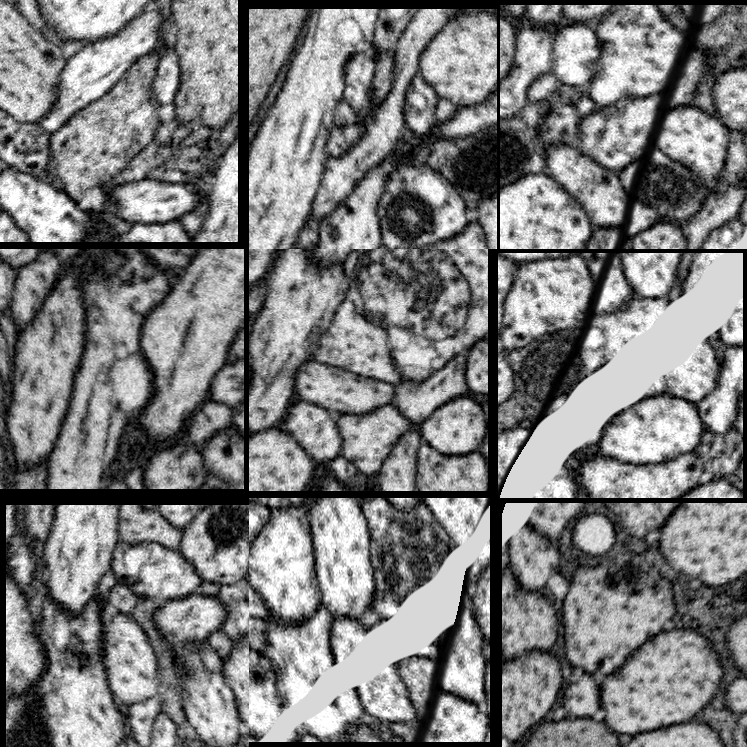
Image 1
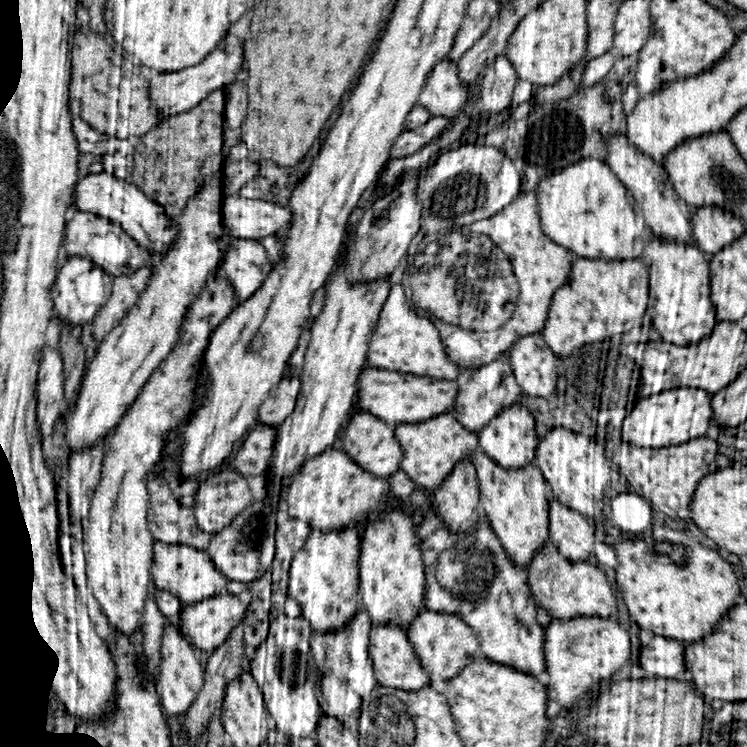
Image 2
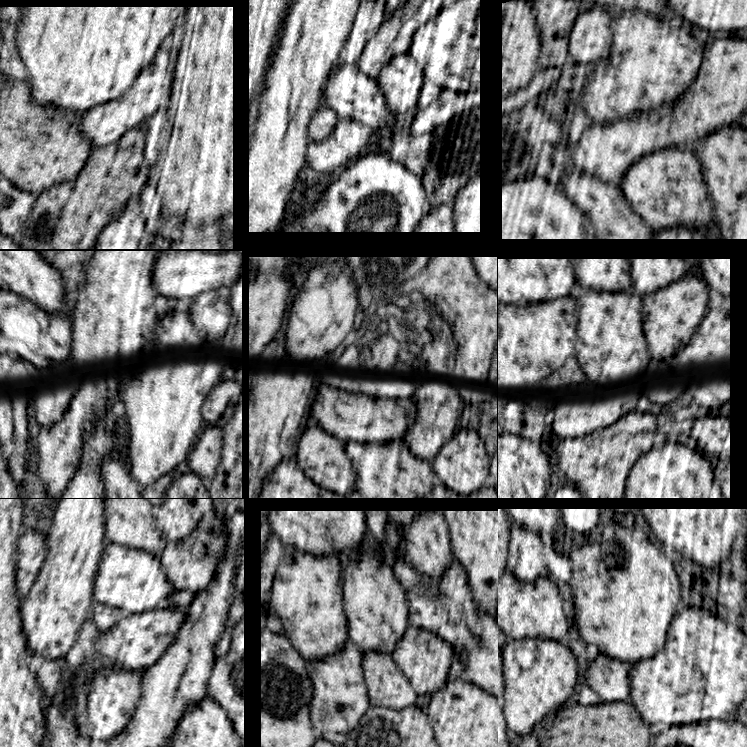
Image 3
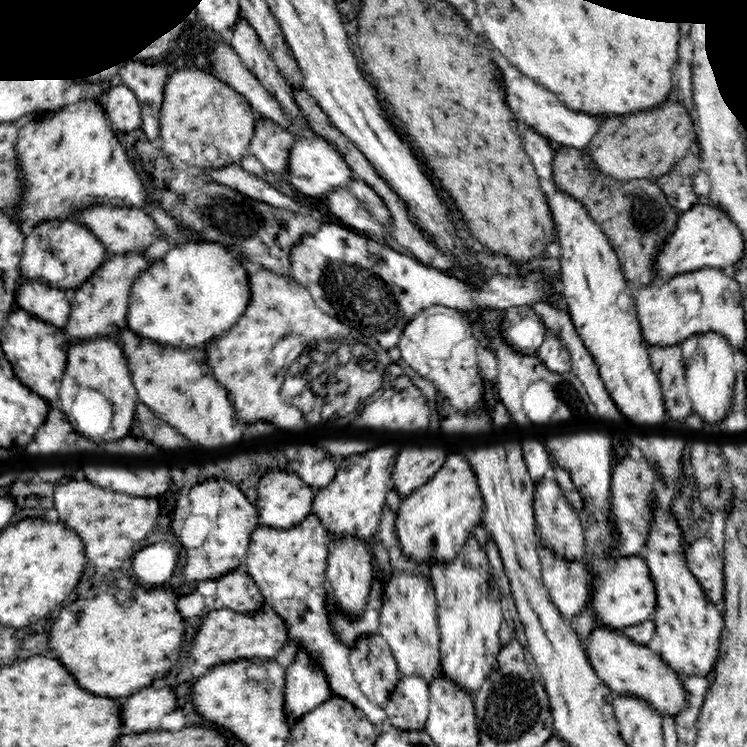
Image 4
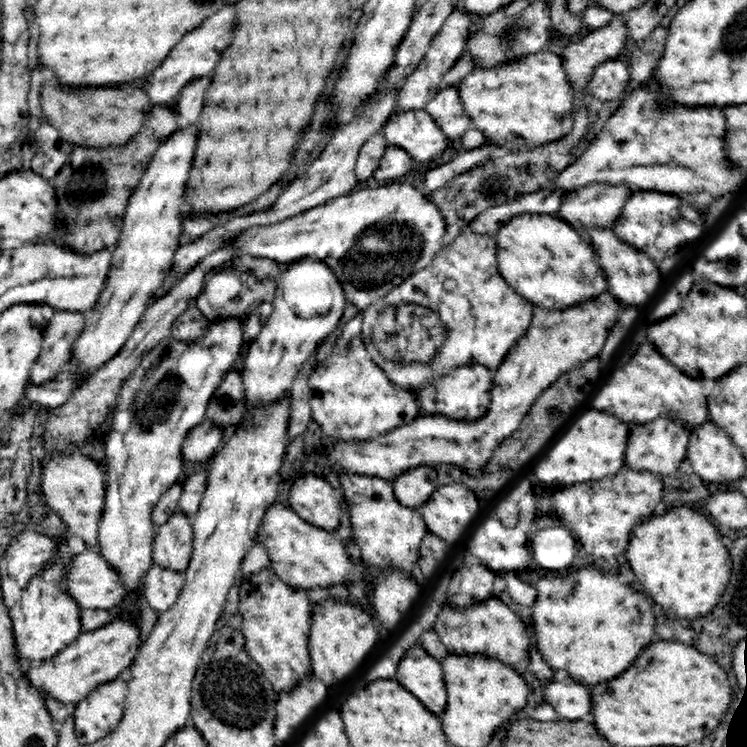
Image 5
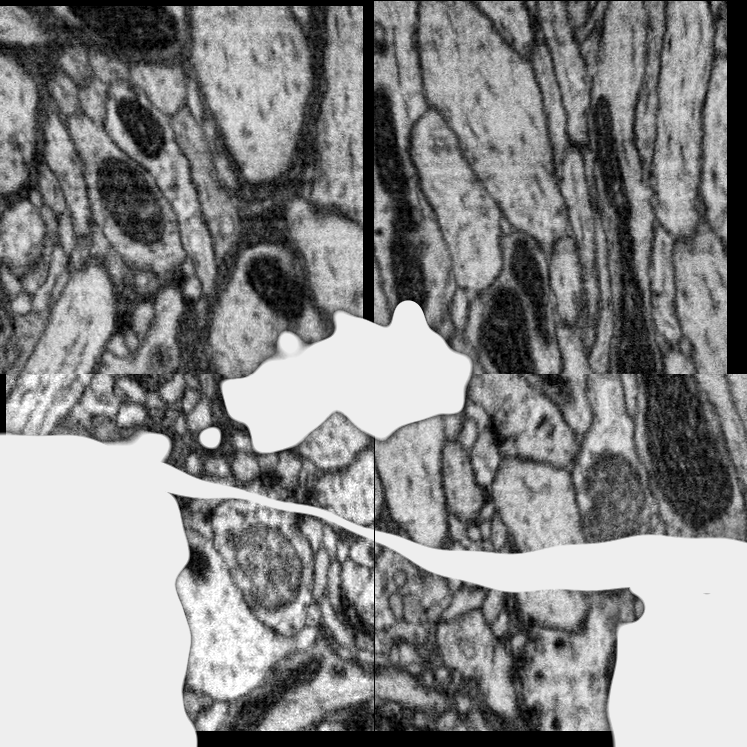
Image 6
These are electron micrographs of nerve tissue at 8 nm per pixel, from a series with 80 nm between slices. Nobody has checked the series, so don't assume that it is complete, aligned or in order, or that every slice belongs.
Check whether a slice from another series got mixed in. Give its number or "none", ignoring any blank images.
6

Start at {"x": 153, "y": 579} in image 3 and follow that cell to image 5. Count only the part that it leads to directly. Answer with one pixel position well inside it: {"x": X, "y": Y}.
{"x": 93, "y": 584}

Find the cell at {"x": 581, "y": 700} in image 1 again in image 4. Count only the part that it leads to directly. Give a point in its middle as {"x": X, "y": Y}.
{"x": 142, "y": 712}

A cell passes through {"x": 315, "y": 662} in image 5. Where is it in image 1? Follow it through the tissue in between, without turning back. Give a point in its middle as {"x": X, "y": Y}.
{"x": 340, "y": 530}

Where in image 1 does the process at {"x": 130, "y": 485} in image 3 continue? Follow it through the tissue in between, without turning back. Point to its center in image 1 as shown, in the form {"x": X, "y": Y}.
{"x": 139, "y": 526}

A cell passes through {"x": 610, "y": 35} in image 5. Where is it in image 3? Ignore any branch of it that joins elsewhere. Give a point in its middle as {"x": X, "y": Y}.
{"x": 555, "y": 13}

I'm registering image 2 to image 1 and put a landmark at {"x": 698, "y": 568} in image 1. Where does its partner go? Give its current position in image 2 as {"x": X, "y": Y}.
{"x": 737, "y": 543}

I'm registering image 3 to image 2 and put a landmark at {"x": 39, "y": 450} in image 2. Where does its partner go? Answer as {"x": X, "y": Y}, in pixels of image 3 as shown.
{"x": 5, "y": 445}

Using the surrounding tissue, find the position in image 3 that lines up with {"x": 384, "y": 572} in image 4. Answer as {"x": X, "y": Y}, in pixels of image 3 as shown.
{"x": 395, "y": 567}

